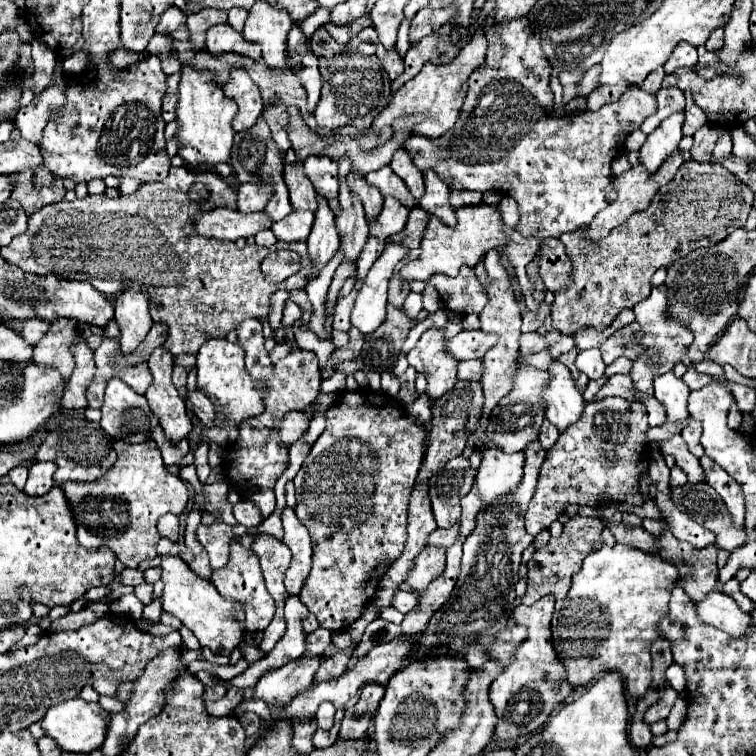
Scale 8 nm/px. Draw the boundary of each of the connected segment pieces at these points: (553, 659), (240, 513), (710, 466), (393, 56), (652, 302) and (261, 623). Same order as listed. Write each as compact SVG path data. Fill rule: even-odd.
M550 595L538 599L530 607L520 605L512 613L516 623L528 629L528 639L520 643L520 647L516 649L514 663L508 665L504 673L500 673L498 679L490 685L490 701L498 717L494 729L496 741L512 741L538 731L546 723L554 707L564 703L574 691L574 685L570 685L566 679L564 663L556 657L552 645L552 631L550 631L552 611L554 611L554 597ZM518 693L528 693L528 695L518 695Z
M244 499L238 505L234 505L232 511L234 511L236 521L242 523L242 525L246 525L246 527L258 527L264 521L260 509L250 499Z
M704 455L700 463L706 473L706 483L712 485L716 493L724 499L728 511L734 517L734 525L744 525L744 497L742 497L740 483L734 481L734 477L730 477L724 469L720 469L720 465L716 465L716 461L712 461L710 457Z
M378 43L376 55L378 55L382 67L386 69L386 73L390 75L392 81L394 81L398 75L404 73L404 59L398 55L398 51L388 51L388 49L384 49L384 47Z
M666 285L654 287L652 293L650 293L646 299L638 301L632 311L634 311L634 315L636 315L636 321L638 321L640 327L642 327L642 333L644 333L644 337L642 337L640 343L646 345L646 351L632 361L632 369L630 369L632 389L636 391L636 397L640 397L640 395L652 397L652 381L654 381L654 377L660 375L660 373L672 371L674 365L680 363L680 361L686 363L686 361L688 361L686 351L688 351L688 345L692 343L694 337L692 337L692 331L690 331L684 323L668 317Z
M238 537L232 541L232 551L230 551L230 559L228 559L226 567L212 571L210 581L216 585L220 595L242 603L244 613L246 613L246 619L244 619L246 631L250 631L250 633L264 631L270 625L270 621L274 617L274 599L264 585L264 577L262 577L262 569L260 569L260 561L258 561L256 553L252 549L244 549L238 543Z

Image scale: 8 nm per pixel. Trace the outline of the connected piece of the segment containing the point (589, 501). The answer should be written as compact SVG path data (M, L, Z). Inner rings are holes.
M606 397L586 403L582 417L570 425L548 451L538 489L526 513L526 529L536 535L550 527L568 505L602 507L610 503L642 505L638 481L648 473L648 417L642 403L632 403L622 397Z

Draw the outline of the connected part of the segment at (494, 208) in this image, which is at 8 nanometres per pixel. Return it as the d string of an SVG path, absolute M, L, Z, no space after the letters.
M474 205L474 207L460 207L456 209L458 215L458 225L456 227L448 227L444 225L438 217L432 217L426 231L424 231L424 239L422 239L422 255L414 261L408 261L402 269L400 275L404 281L428 281L434 273L444 273L450 277L456 277L458 269L462 265L468 267L476 267L478 261L482 261L482 257L494 249L494 247L504 247L508 243L508 237L504 233L504 223L502 223L502 213L498 205Z

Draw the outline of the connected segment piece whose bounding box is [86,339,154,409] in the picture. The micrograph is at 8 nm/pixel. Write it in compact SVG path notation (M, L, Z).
M102 339L102 345L94 351L96 375L94 375L92 385L86 391L88 405L92 409L102 407L106 381L112 377L120 377L136 393L144 393L152 381L152 373L148 369L148 357L152 351L154 351L154 343L150 343L146 339L136 351L132 351L128 357L124 357L120 353L120 343L116 339Z

